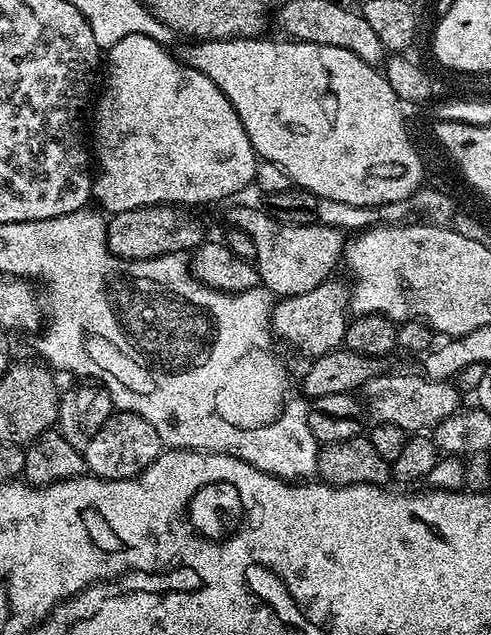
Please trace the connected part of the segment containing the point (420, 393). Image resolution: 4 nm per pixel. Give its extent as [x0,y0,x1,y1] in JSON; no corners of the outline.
[363,374,462,434]

